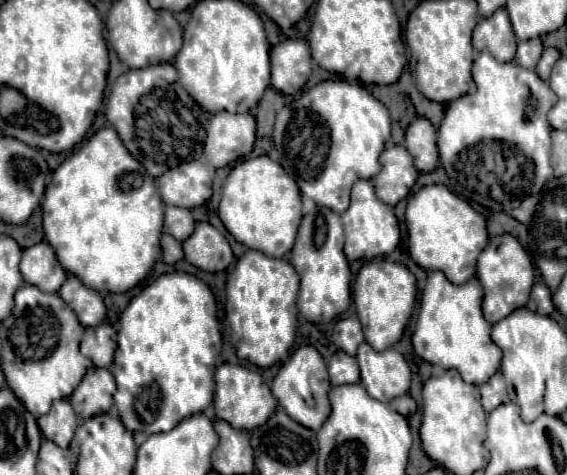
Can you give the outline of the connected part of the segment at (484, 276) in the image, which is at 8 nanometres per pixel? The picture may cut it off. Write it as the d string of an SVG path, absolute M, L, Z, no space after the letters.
M504 233L504 235L490 237L486 249L478 257L476 277L480 279L480 283L484 287L484 303L482 303L484 317L486 317L486 321L496 323L496 321L504 319L506 315L510 315L514 309L526 305L532 283L534 283L534 267L532 267L528 253L520 245L520 241L514 235Z

